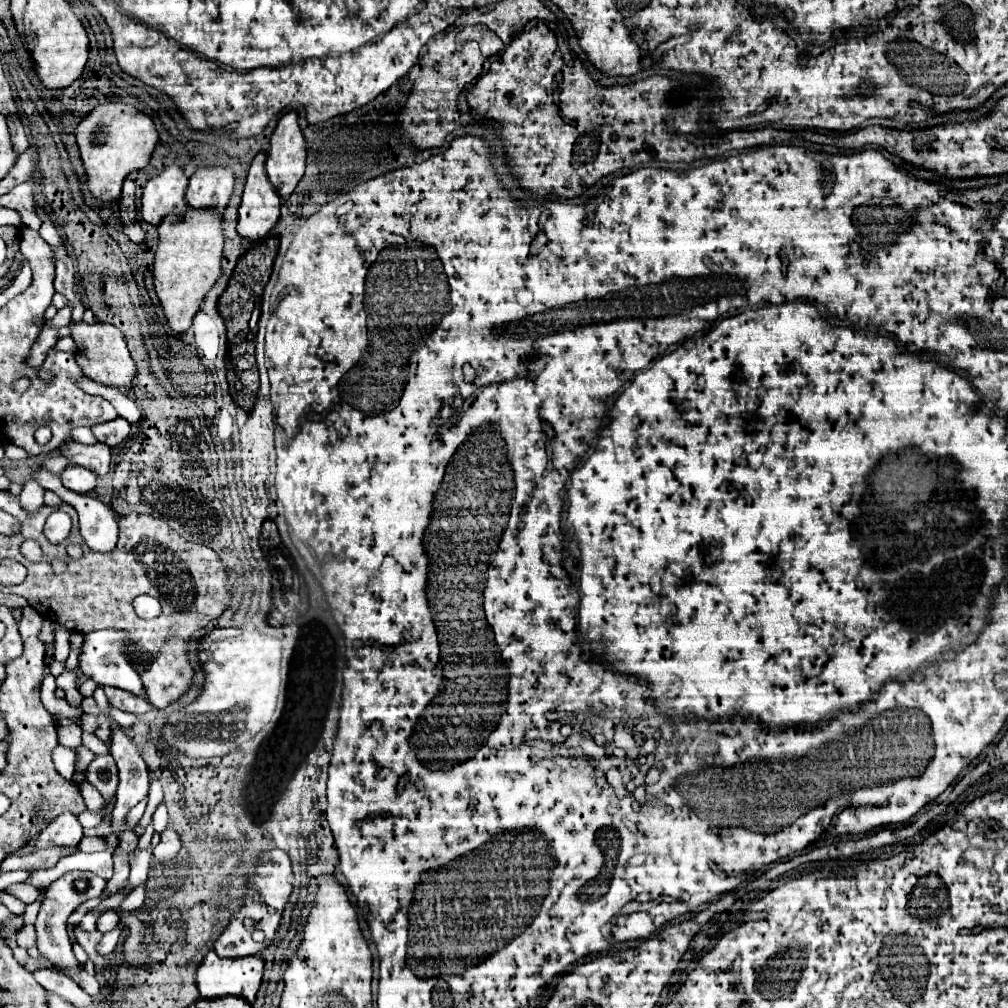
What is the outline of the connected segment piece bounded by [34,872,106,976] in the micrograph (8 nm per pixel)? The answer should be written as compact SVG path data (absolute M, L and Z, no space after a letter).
M68 872L62 878L58 878L56 882L52 882L48 886L48 892L44 892L44 900L42 900L42 906L38 910L38 918L34 922L34 928L36 928L36 946L38 946L40 954L44 954L46 958L50 958L64 974L76 976L82 970L80 964L78 964L78 960L74 958L72 944L70 944L70 938L68 938L68 932L66 932L68 916L82 902L86 902L88 898L100 896L102 890L104 890L104 886L106 886L106 880L102 880L98 874L92 874L92 872Z

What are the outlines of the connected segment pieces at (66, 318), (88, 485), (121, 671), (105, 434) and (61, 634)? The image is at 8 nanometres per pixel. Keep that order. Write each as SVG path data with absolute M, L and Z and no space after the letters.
M68 304L64 310L58 310L52 320L46 320L48 328L62 328L72 320L72 304Z
M69 465L61 474L61 481L78 494L87 494L96 488L96 474L78 465Z
M98 630L84 636L84 644L80 648L80 670L86 678L94 680L98 686L116 686L122 690L128 690L136 696L144 694L144 686L140 682L140 676L130 666L124 654L124 634L120 630Z
M118 416L110 422L96 425L91 429L99 442L108 444L109 447L114 447L128 437L130 424L128 424L128 420Z
M60 628L56 632L56 652L54 652L54 660L56 662L64 662L70 654L70 644L68 644L68 636L70 636L70 630L64 630Z

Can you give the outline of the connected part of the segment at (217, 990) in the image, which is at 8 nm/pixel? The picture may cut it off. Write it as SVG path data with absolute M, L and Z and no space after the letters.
M210 950L196 968L196 988L202 998L220 998L232 994L248 1002L254 1002L262 982L262 972L264 972L264 960L260 954L242 958L220 958L214 950Z

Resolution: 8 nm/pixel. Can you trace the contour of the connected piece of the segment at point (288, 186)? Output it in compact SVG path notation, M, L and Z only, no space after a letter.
M296 112L280 118L266 152L266 174L280 198L288 198L304 176L306 142L298 126Z

